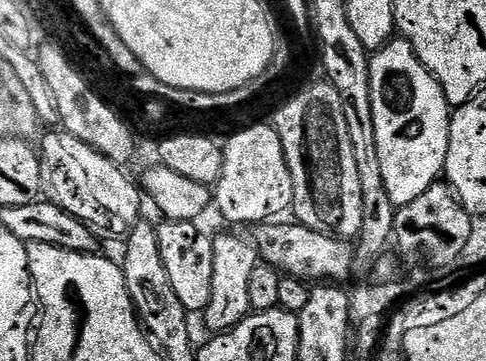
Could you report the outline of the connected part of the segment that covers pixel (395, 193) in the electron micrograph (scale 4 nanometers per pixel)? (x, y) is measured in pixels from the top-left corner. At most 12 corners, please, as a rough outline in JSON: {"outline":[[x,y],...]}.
{"outline":[[401,37],[370,55],[395,208],[443,178],[452,108]]}

